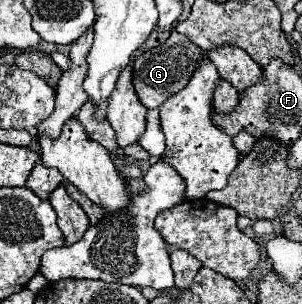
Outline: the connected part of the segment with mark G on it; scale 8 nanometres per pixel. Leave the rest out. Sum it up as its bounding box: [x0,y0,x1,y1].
[132,30,204,108]

